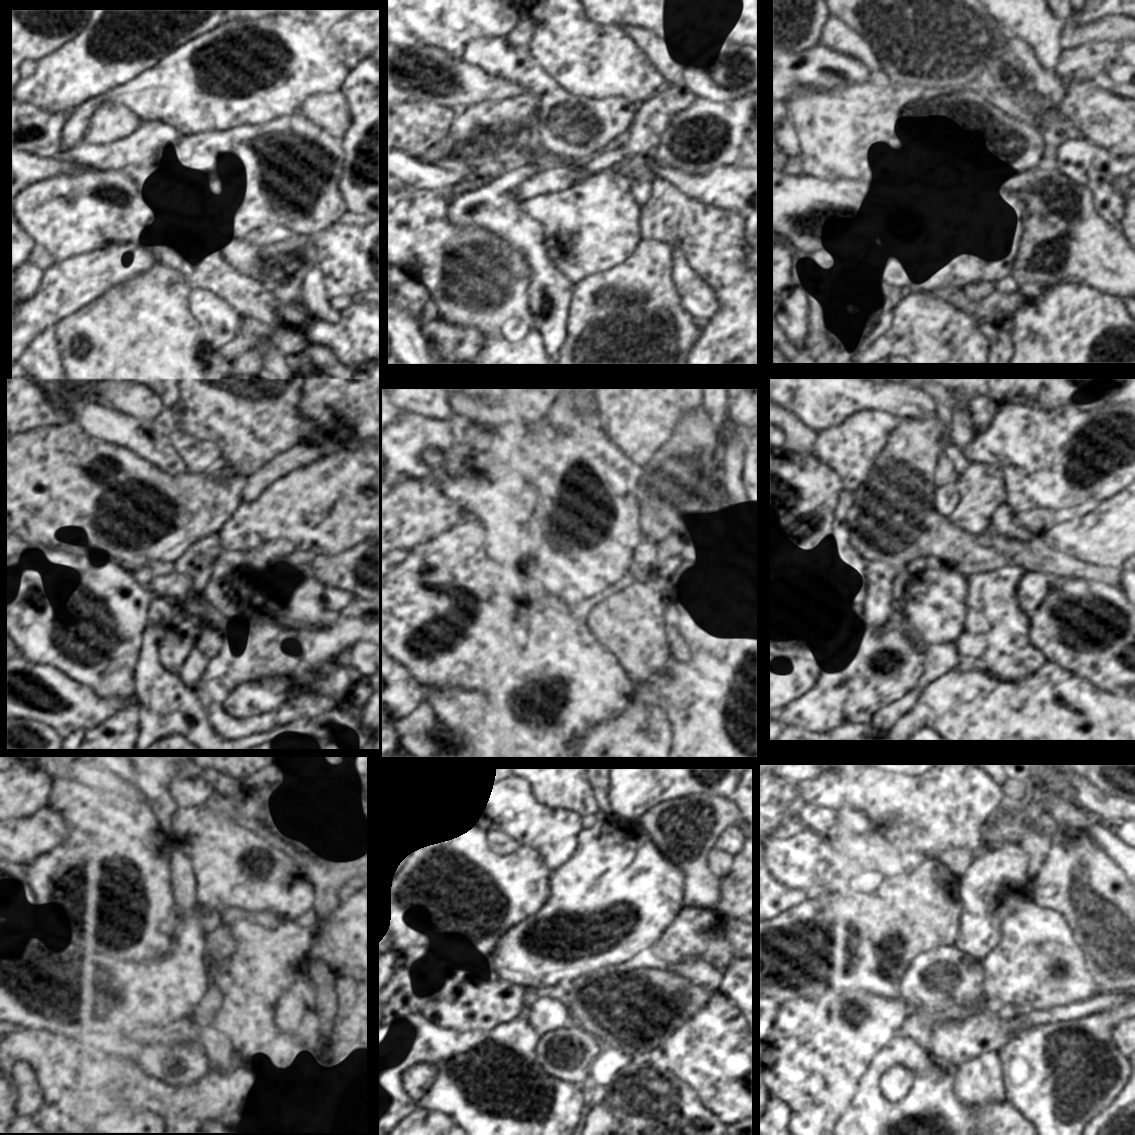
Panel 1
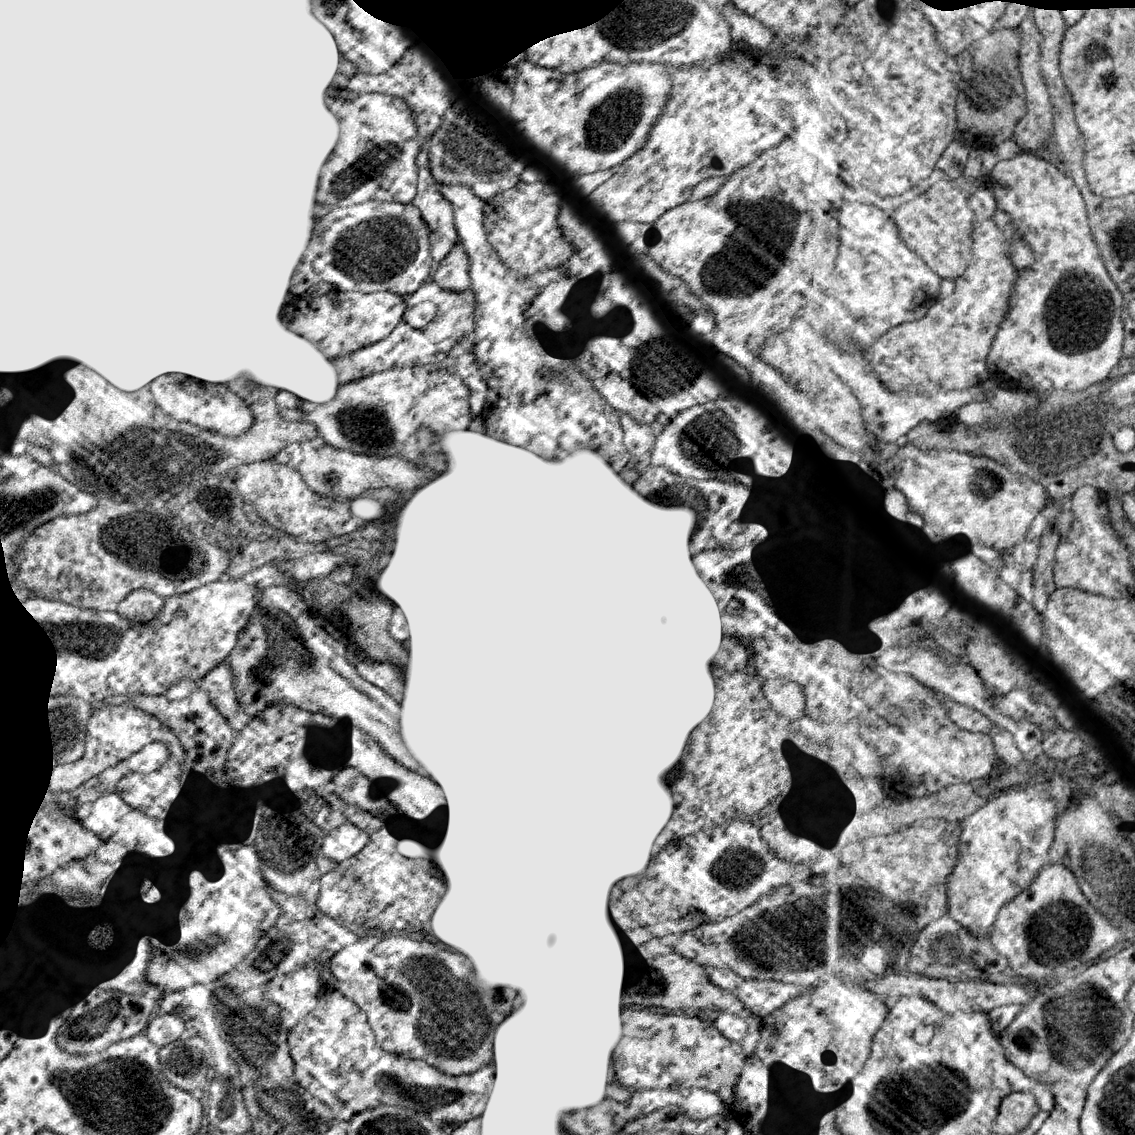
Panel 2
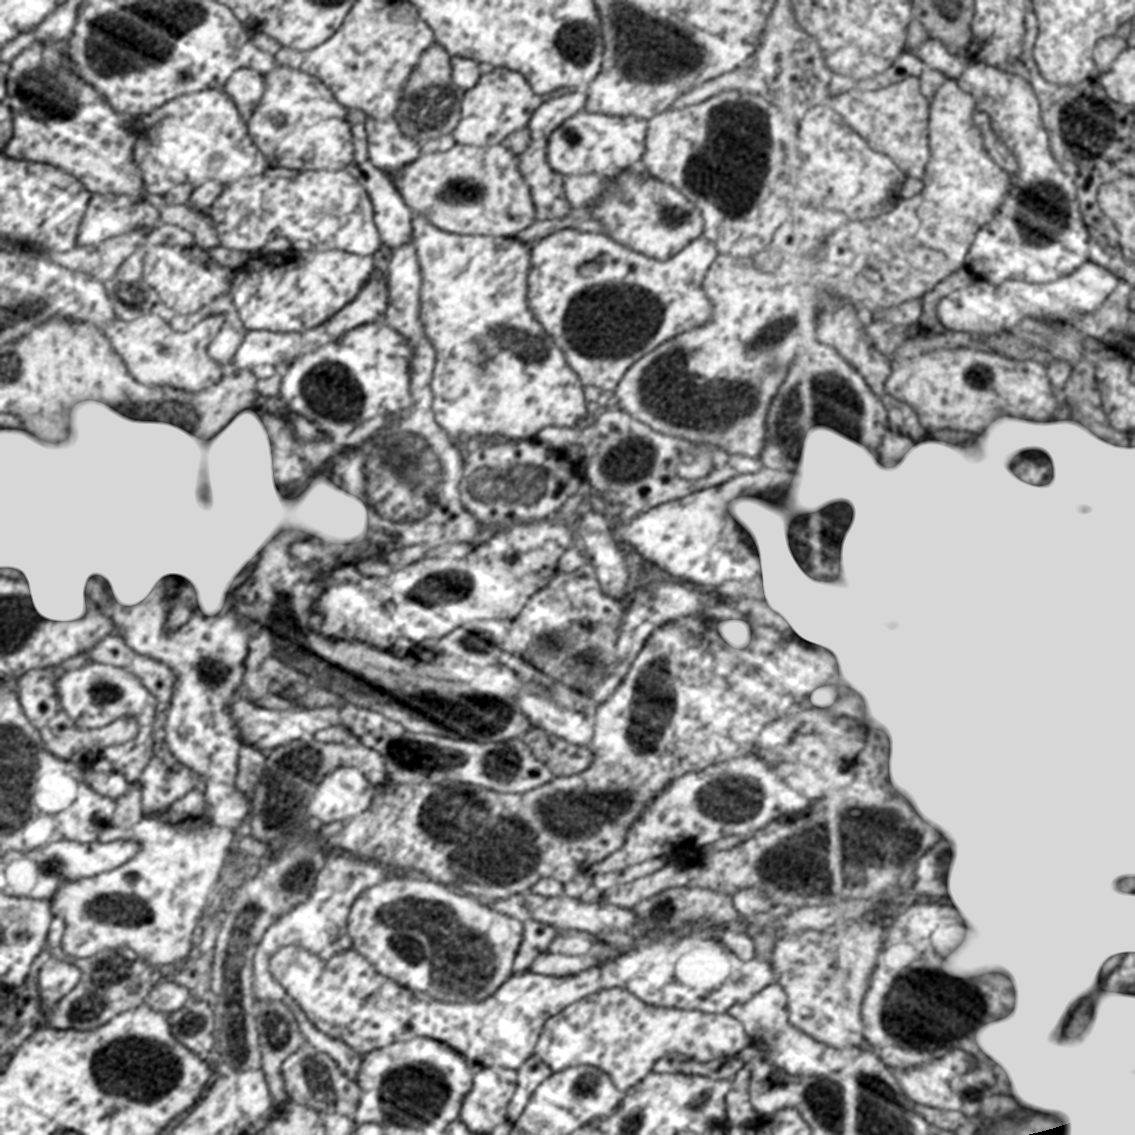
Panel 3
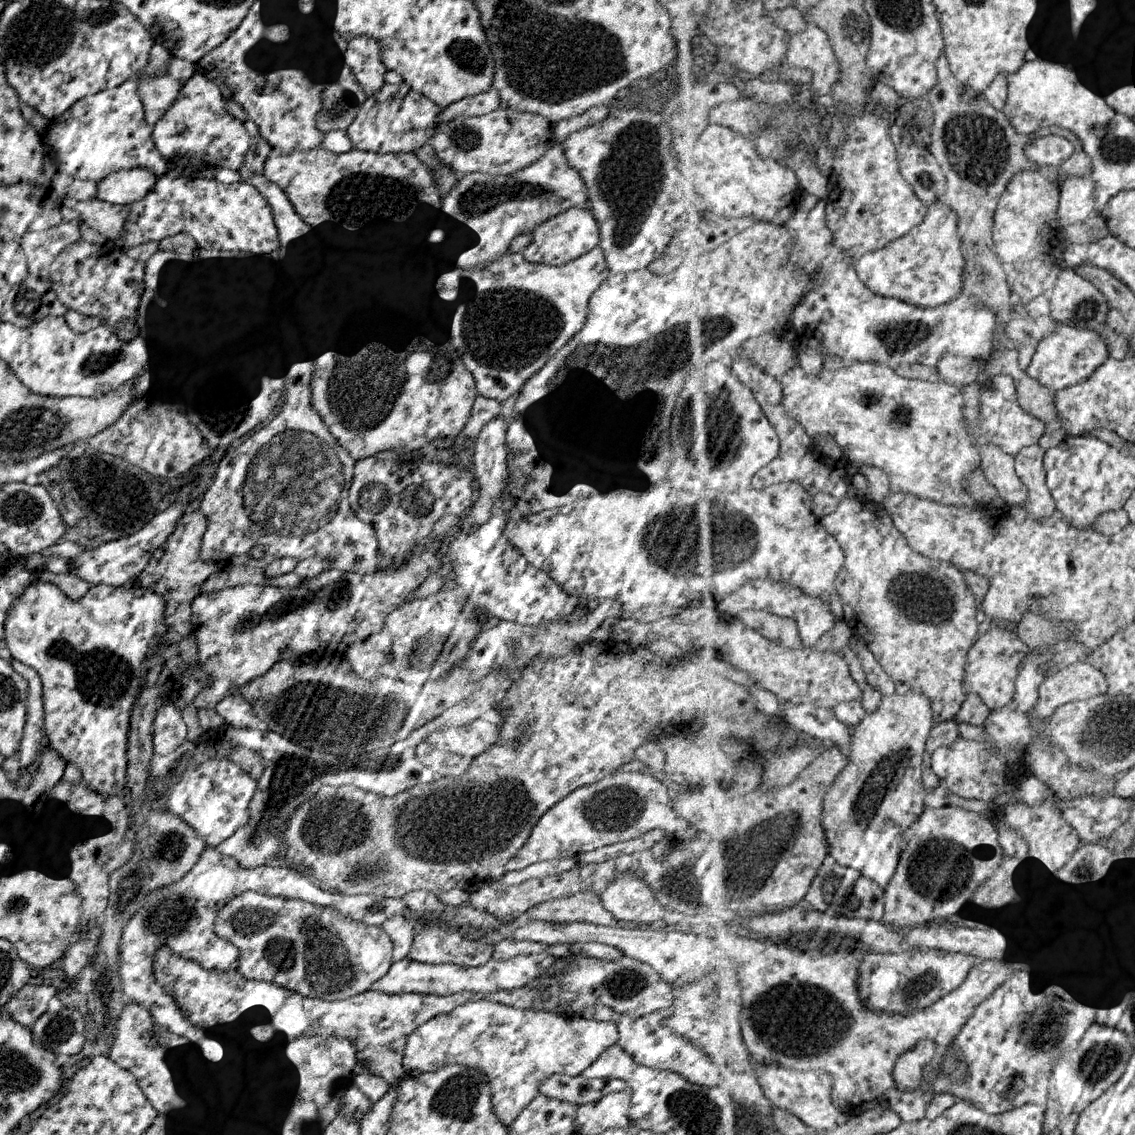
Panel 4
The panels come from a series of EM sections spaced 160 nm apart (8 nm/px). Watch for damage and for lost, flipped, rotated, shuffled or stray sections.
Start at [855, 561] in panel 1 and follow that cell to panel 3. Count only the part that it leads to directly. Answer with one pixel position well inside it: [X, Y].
[392, 219]

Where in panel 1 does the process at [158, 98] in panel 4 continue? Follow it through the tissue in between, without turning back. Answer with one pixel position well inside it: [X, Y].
[328, 111]

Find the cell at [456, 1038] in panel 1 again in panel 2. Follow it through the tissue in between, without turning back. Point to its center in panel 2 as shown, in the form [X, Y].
[124, 1118]

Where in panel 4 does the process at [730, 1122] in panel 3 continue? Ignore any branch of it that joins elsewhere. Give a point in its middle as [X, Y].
[610, 1113]

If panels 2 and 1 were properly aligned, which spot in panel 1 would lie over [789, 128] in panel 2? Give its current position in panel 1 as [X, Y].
[479, 516]

